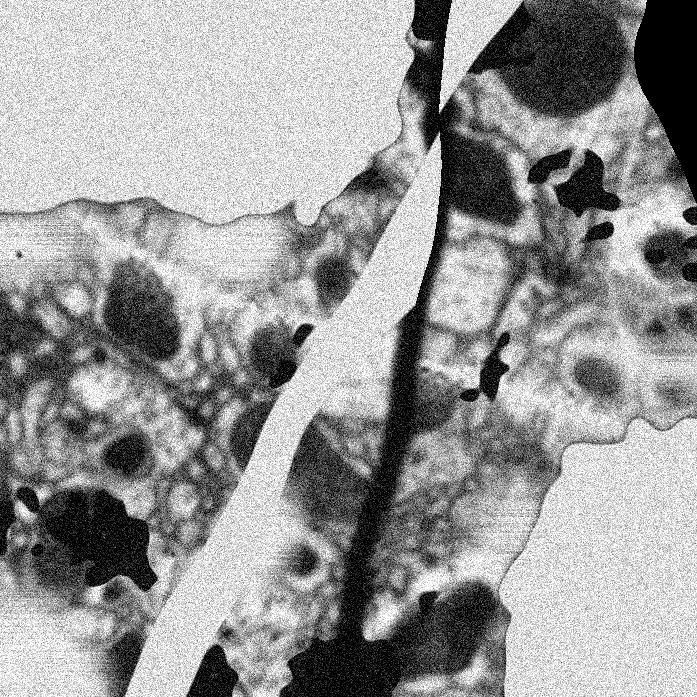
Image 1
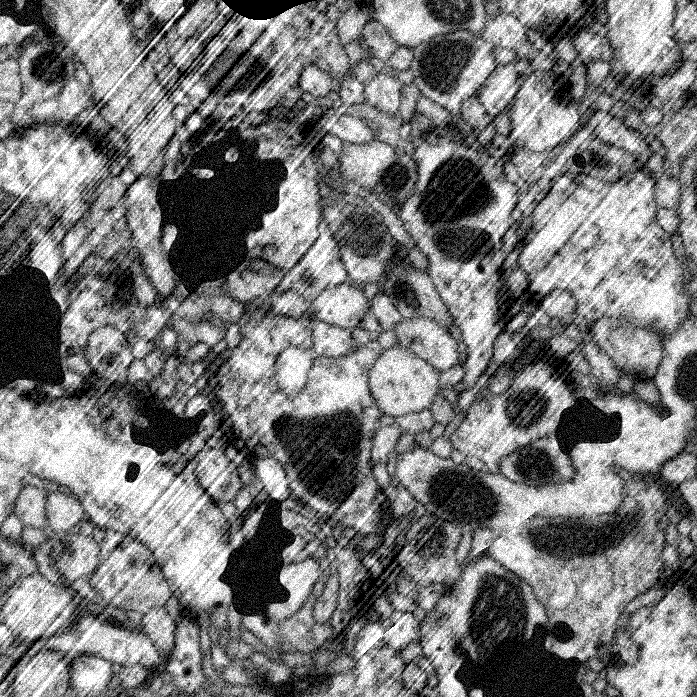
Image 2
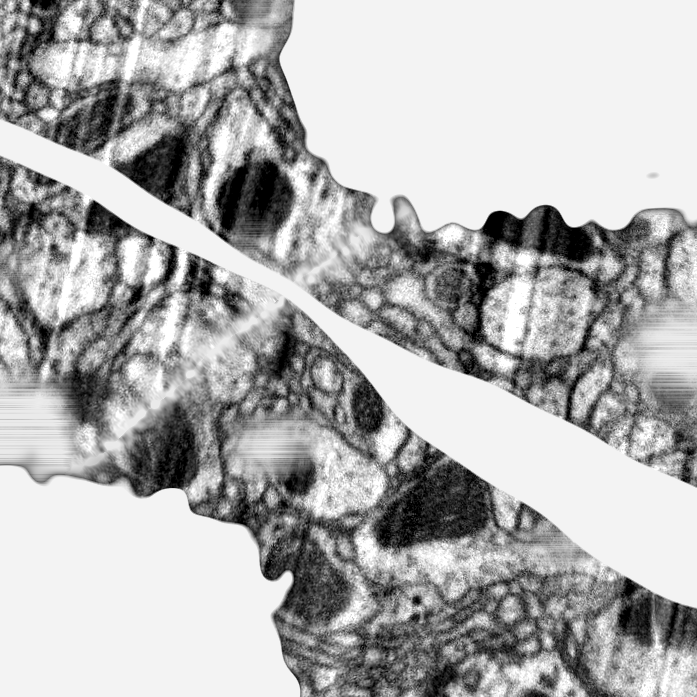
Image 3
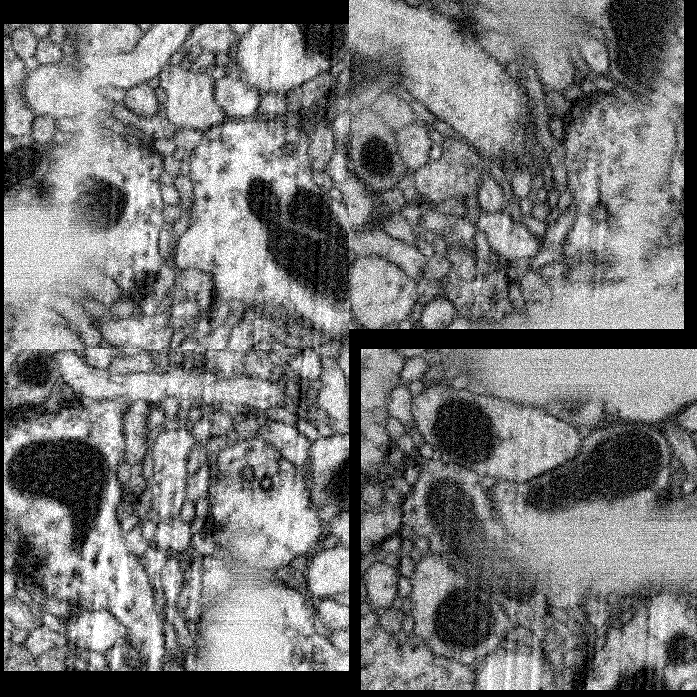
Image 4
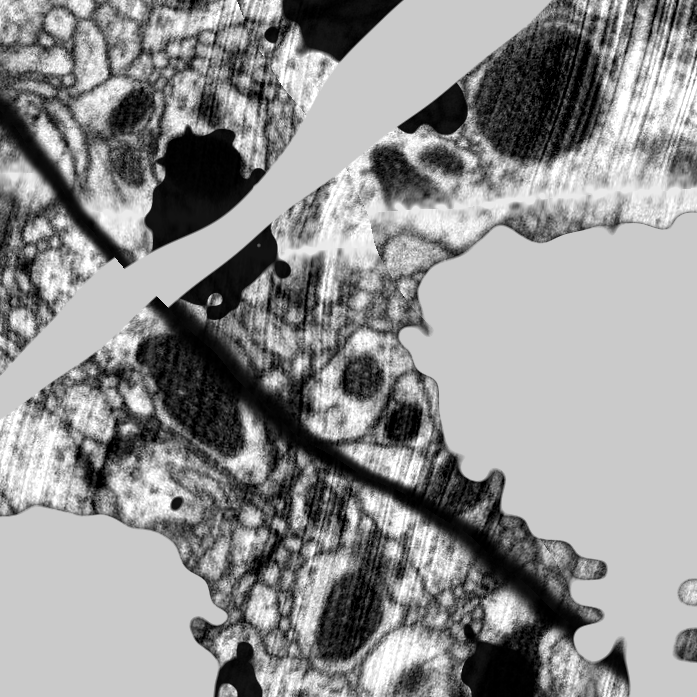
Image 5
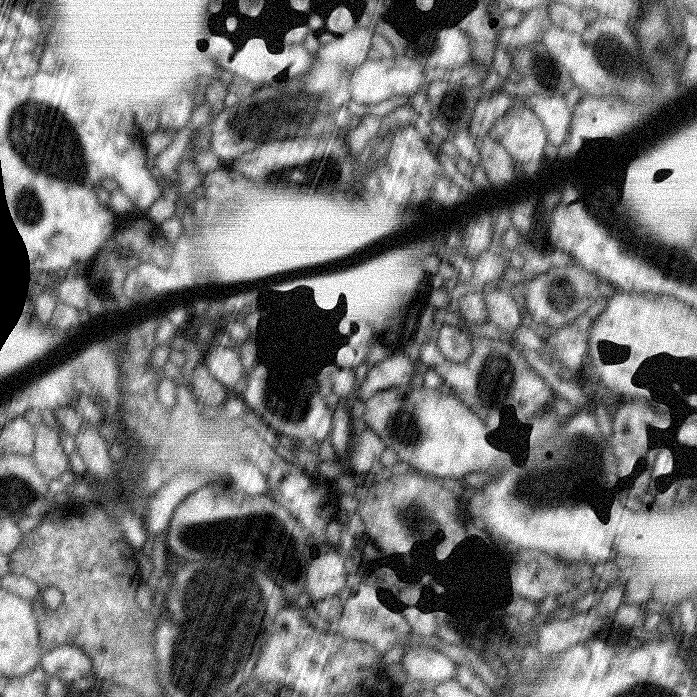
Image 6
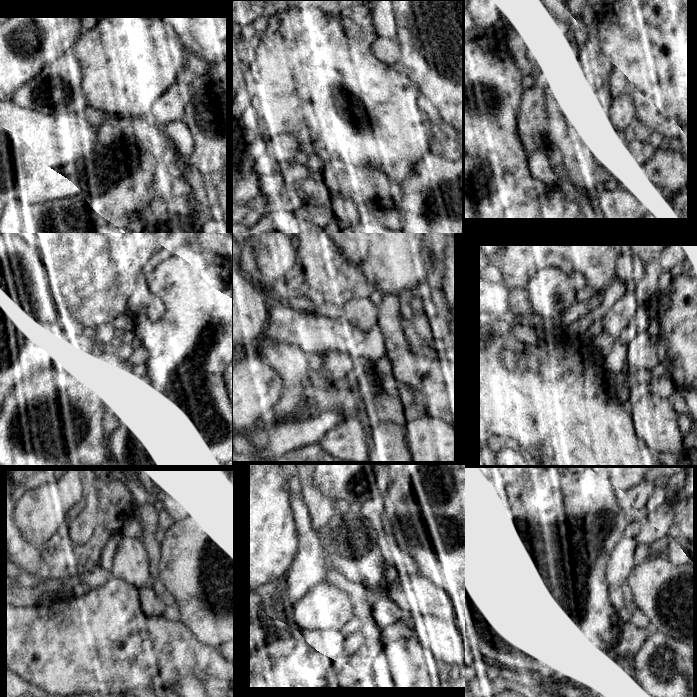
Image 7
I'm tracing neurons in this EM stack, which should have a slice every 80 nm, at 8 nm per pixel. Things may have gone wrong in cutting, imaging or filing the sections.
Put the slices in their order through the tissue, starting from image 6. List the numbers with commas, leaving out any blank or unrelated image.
6, 3, 1, 4, 5, 7, 2

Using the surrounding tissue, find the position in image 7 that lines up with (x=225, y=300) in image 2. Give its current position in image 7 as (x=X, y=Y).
(x=664, y=185)

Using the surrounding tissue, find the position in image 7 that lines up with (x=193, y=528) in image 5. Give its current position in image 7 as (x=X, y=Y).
(x=61, y=496)

